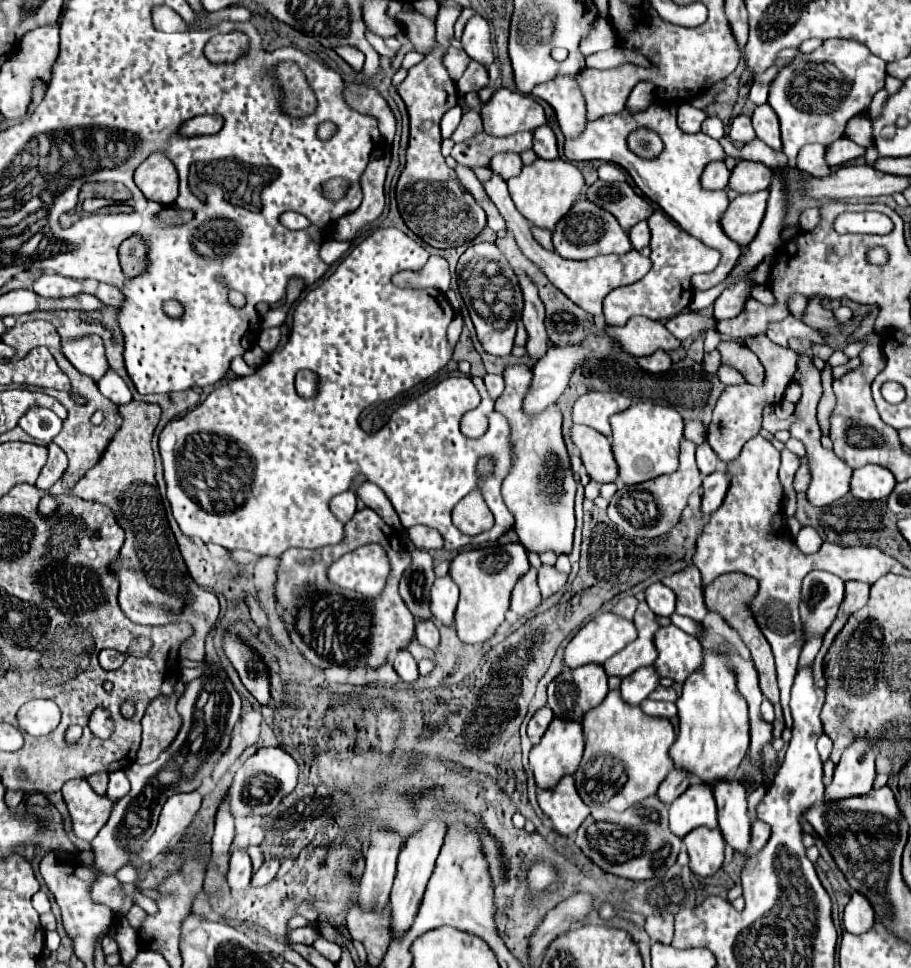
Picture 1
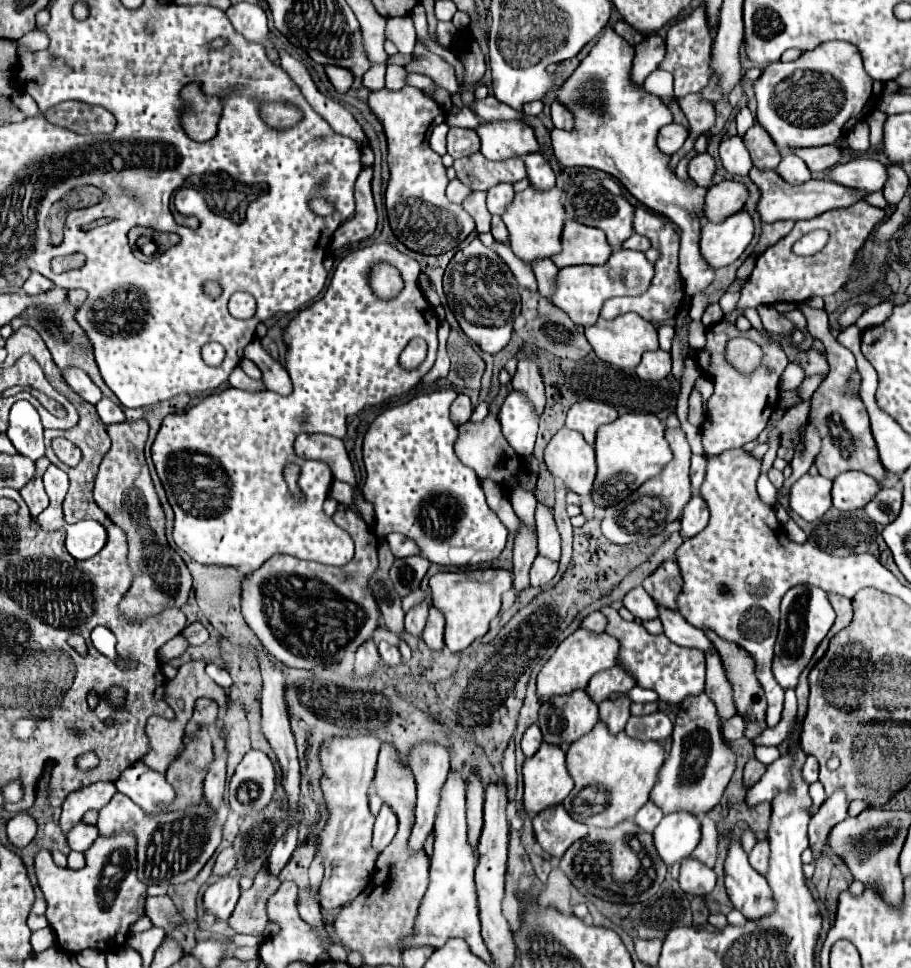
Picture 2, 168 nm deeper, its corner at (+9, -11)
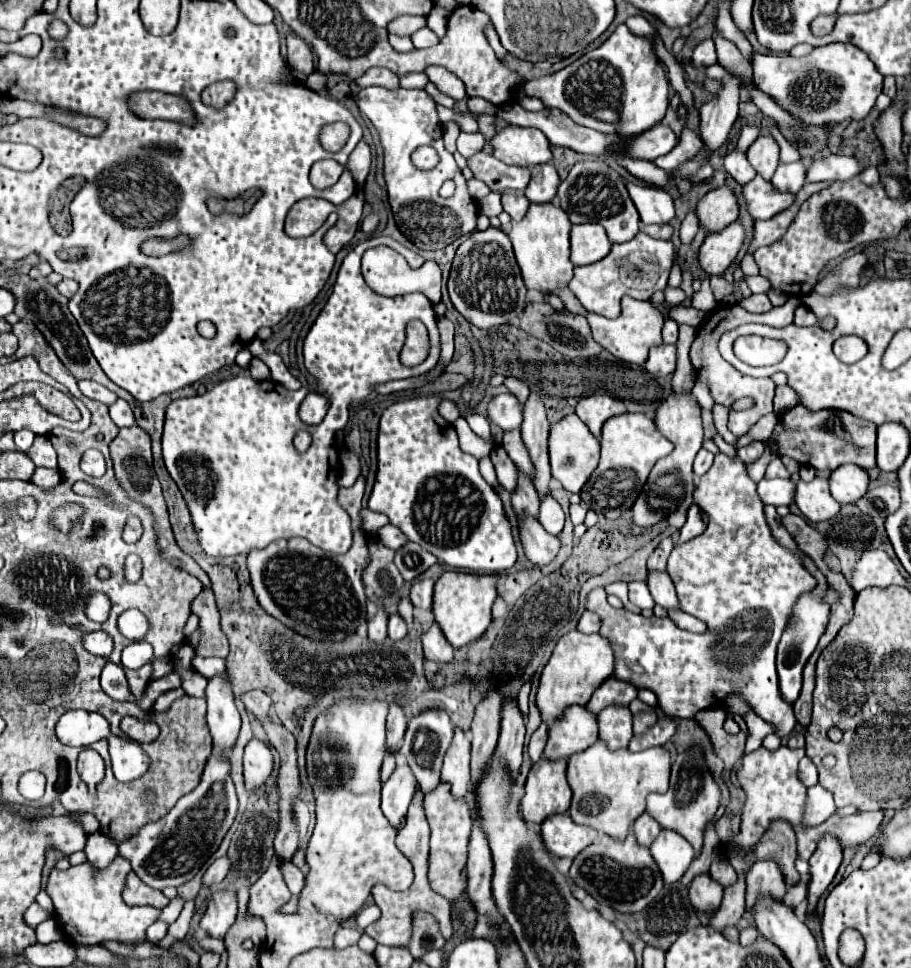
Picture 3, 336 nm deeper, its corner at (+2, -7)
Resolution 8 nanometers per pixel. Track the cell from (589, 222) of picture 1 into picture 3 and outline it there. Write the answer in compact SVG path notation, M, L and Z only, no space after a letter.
M576 224L576 226L572 226L570 242L572 242L570 262L574 266L598 262L612 248L606 230L600 224Z

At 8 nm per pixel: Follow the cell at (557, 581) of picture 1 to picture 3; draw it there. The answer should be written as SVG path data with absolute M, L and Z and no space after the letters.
M524 518L524 522L520 522L520 538L526 558L540 568L550 564L560 550L560 540L548 534L540 522L532 522L532 518Z

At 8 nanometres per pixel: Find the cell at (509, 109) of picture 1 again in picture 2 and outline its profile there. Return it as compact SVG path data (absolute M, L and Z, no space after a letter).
M521 120L485 122L477 128L481 138L481 154L489 160L505 160L539 152L533 128Z

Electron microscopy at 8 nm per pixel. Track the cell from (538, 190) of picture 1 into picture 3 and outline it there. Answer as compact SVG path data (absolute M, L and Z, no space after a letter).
M530 204L526 216L520 222L510 222L508 236L514 246L518 266L522 270L524 284L540 292L554 292L560 286L566 286L572 278L570 262L570 228L572 222L568 214L556 204Z

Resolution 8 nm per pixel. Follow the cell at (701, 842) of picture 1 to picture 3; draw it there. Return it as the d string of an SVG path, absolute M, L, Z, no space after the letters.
M698 874L690 882L690 902L702 912L716 912L722 900L722 886L710 874Z

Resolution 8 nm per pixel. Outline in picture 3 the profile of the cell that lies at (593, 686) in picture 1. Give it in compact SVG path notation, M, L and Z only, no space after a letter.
M568 706L560 718L548 724L544 756L550 760L570 758L598 740L598 716L586 706Z

